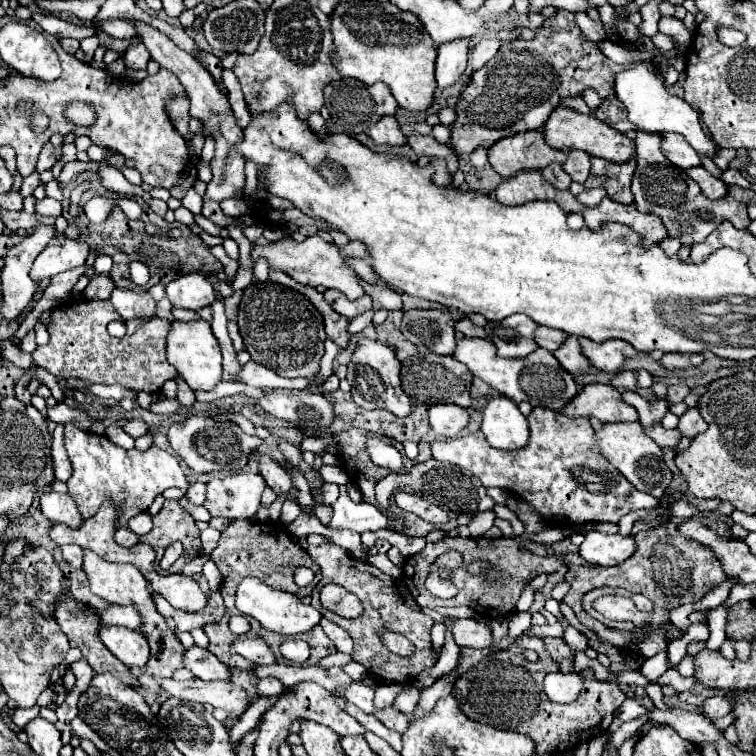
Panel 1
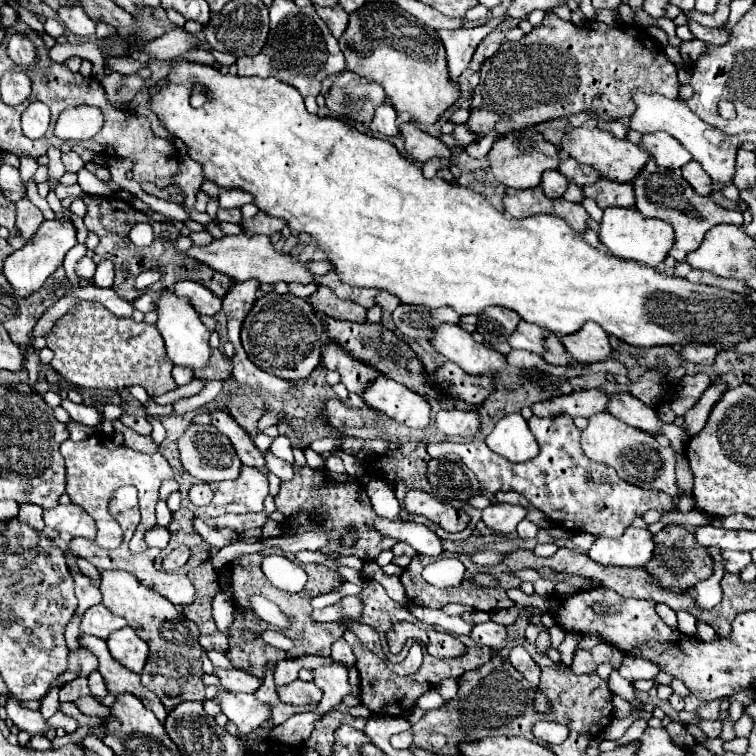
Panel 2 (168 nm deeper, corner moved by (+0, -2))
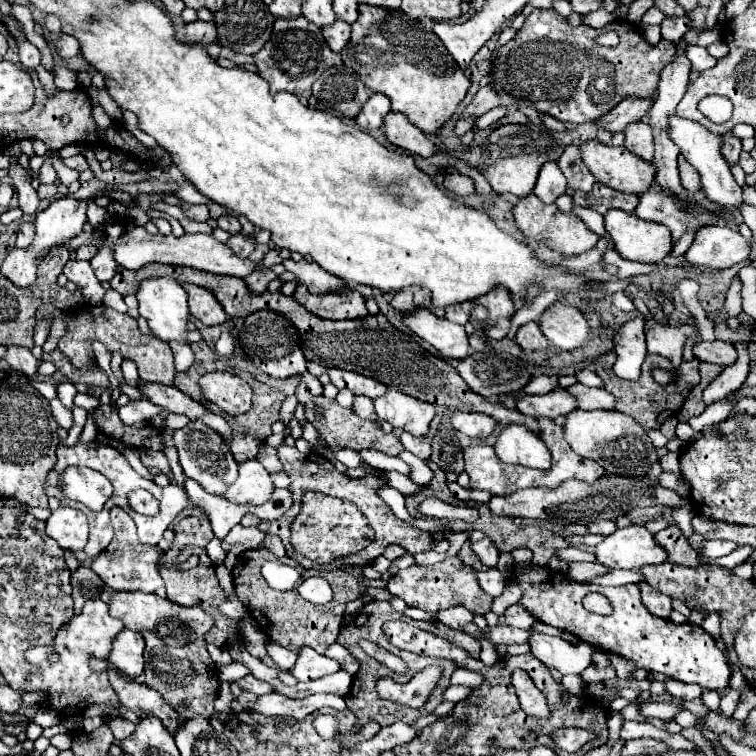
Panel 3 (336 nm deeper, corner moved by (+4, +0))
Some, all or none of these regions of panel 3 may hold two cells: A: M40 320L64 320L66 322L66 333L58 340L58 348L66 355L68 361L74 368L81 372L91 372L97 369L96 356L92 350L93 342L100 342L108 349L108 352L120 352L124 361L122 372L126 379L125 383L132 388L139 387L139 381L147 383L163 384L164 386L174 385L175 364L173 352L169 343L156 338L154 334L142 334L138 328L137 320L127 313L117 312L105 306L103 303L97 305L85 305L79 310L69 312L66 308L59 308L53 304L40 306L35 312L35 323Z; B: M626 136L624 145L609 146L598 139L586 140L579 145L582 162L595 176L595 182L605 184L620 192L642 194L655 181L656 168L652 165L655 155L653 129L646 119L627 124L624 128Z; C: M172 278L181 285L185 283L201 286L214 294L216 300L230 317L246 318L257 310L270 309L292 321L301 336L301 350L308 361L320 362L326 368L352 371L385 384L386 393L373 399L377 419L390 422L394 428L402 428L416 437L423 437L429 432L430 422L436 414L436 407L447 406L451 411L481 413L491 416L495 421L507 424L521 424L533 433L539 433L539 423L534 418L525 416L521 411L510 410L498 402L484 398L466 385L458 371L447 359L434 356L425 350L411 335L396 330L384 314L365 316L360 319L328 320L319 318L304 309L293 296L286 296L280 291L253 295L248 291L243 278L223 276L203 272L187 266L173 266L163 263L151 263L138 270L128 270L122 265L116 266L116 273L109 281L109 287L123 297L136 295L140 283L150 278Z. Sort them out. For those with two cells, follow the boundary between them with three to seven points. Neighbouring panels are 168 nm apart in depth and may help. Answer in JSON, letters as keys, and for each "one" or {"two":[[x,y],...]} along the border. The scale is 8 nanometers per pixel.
{"A":{"two":[[124,360],[129,359],[135,365],[140,380]]},"B":{"two":[[623,146],[637,154],[651,162]]},"C":{"two":[[387,387],[391,386],[407,395],[428,401],[435,407]]}}

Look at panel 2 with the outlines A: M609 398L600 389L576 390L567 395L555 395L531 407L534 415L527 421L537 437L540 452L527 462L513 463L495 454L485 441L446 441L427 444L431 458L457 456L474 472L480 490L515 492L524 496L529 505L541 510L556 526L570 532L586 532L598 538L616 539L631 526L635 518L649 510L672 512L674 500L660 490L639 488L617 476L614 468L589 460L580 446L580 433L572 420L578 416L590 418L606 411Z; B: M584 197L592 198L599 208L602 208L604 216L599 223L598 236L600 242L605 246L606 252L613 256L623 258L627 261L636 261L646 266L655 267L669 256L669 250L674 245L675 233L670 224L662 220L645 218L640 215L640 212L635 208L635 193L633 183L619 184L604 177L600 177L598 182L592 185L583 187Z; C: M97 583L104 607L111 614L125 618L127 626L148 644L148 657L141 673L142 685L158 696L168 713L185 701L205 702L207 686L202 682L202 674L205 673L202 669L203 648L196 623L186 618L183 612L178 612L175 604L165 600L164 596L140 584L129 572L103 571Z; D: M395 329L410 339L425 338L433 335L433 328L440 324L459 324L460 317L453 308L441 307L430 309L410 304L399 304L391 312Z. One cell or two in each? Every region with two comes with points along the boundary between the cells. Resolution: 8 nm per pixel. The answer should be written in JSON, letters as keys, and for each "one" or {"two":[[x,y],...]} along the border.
{"A":{"two":[[534,415],[548,416],[564,413],[572,419]]},"B":{"two":[[634,207],[610,206],[603,210]]},"C":"one","D":"one"}

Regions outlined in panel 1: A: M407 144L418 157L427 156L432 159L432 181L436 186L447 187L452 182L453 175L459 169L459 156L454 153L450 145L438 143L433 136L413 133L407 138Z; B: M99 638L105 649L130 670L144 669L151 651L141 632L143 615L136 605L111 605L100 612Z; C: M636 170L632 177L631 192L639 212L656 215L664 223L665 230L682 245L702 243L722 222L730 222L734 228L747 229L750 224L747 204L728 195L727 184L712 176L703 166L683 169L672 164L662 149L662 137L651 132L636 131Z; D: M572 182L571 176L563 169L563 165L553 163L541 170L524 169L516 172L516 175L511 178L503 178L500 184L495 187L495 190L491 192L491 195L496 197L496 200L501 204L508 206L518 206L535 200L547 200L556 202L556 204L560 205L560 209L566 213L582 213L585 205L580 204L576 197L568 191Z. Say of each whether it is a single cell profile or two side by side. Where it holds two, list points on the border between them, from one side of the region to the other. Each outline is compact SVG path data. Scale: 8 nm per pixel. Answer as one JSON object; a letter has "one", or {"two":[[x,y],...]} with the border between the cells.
{"A":{"two":[[432,159],[434,157],[441,158],[444,161],[446,170],[452,175]]},"B":{"two":[[101,626],[119,624],[129,629],[140,631]]},"C":{"two":[[687,169],[686,172],[707,197],[718,199],[727,195]]},"D":{"two":[[541,170],[542,175],[553,185],[561,189],[567,189]]}}

